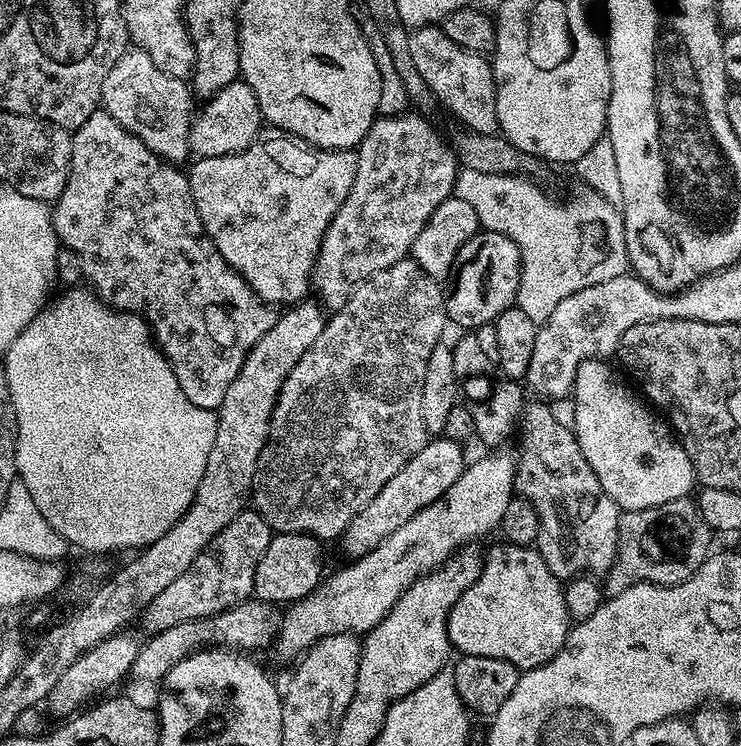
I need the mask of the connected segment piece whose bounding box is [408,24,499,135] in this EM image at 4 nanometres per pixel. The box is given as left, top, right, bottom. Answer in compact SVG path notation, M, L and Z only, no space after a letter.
M424 25L413 29L409 36L412 59L439 99L454 104L455 114L471 131L495 135L499 131L497 122L496 76L491 61L483 54L458 46L439 25Z

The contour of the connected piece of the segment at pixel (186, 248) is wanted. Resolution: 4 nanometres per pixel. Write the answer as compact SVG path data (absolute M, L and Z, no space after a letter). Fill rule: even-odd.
M97 110L82 122L80 128L72 132L72 153L70 154L70 174L66 178L66 186L62 194L51 205L52 225L56 231L57 241L65 249L73 251L81 260L81 268L84 271L83 279L90 285L91 291L95 292L101 300L117 312L135 312L137 316L143 316L152 329L152 338L160 353L170 362L186 398L194 402L199 408L219 409L220 403L226 396L226 390L238 376L242 364L246 362L247 355L251 348L267 331L274 326L278 312L271 304L265 304L254 294L252 287L240 277L237 272L228 265L226 258L218 254L214 242L206 234L202 226L202 218L198 218L198 210L194 206L194 198L190 194L187 175L177 165L170 164L163 160L154 150L146 146L134 134L126 131L109 112Z

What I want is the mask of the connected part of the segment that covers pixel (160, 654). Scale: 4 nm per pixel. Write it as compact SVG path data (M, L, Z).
M249 598L216 616L178 622L178 626L170 626L170 630L151 633L147 637L148 641L140 644L138 658L134 662L131 675L137 676L140 680L160 682L167 672L178 662L182 662L182 658L186 658L191 652L210 648L252 650L248 648L264 648L267 644L269 647L280 630L281 619L281 613L273 605Z

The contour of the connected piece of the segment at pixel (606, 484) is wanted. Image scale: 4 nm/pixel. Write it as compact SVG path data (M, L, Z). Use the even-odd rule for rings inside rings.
M604 358L582 361L570 393L571 399L576 399L571 423L586 462L590 462L602 490L629 512L685 499L697 478L684 445L671 427L632 393L633 385L608 363Z

